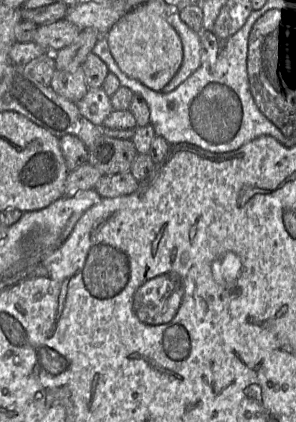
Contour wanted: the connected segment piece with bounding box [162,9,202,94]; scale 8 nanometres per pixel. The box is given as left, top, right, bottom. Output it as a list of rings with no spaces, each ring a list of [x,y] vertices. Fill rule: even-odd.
[[[170,9],[167,21],[179,34],[183,45],[183,62],[172,80],[162,89],[170,93],[190,77],[201,65],[200,34],[189,28],[180,18],[179,11]]]

